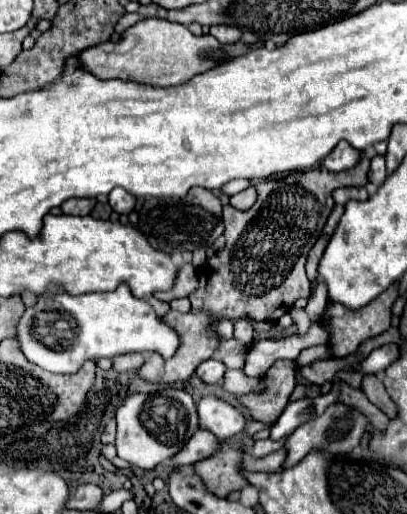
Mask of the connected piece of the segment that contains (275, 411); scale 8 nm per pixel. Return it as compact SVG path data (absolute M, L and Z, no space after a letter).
M279 359L261 377L263 391L235 395L235 399L247 409L251 419L273 425L289 403L289 397L297 385L297 371L297 361Z

